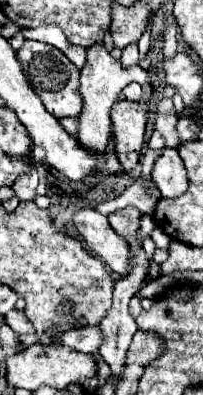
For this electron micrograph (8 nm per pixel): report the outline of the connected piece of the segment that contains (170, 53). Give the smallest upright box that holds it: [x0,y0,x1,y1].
[163,22,178,57]

